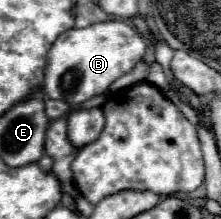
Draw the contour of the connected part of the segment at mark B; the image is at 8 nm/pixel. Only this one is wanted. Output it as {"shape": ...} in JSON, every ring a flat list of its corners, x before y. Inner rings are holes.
{"shape":[[110,19,104,23,94,23,84,29,68,29,62,33,46,55,44,69,44,89,50,99,60,99,66,103,80,105,92,97,108,95,110,85,130,73,144,57,146,41,144,37,124,19]]}

